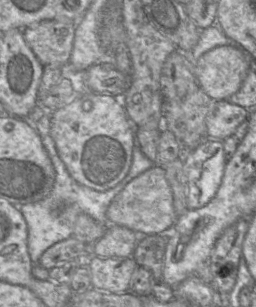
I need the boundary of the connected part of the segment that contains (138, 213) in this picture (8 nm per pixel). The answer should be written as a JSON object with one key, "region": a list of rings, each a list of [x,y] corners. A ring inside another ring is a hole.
{"region":[[[154,165],[134,178],[112,200],[106,216],[109,224],[124,226],[140,236],[165,235],[171,231],[178,217],[174,211],[172,190],[166,180],[164,169]]]}

